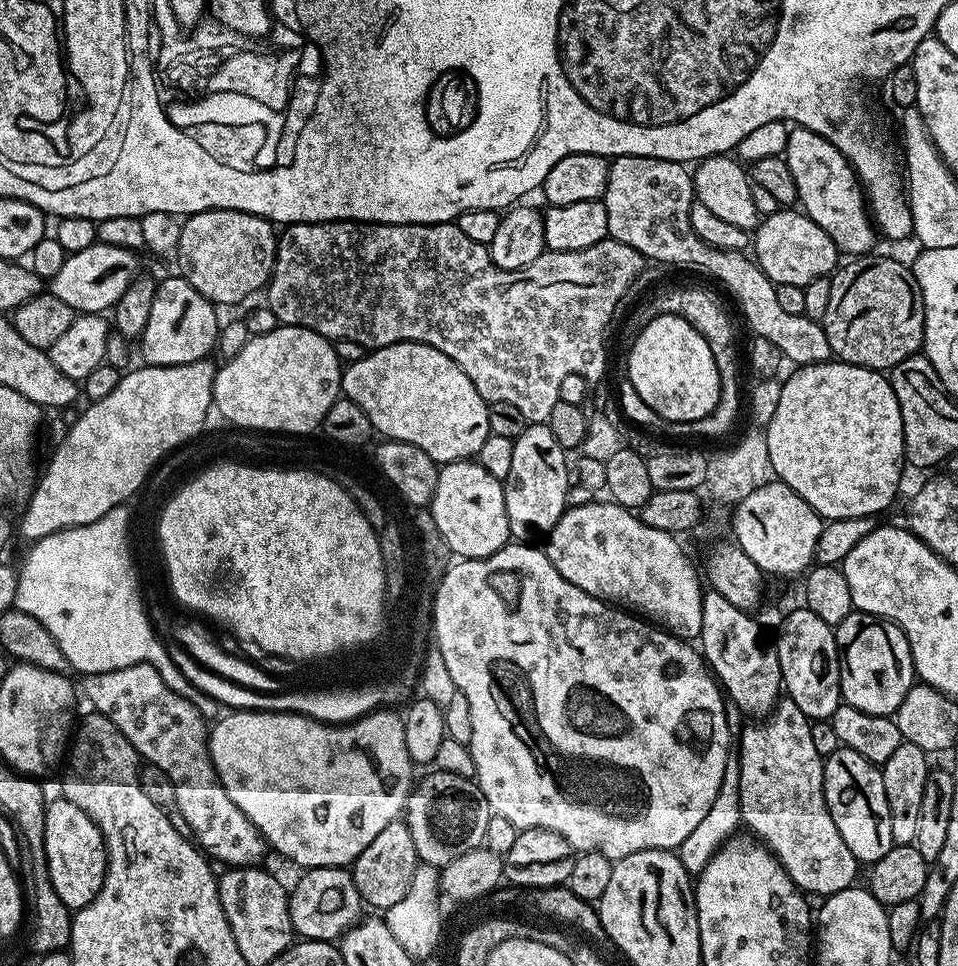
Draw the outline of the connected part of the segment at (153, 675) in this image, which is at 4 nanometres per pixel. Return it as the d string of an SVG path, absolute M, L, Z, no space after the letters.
M138 663L114 671L89 673L83 680L83 699L85 696L96 707L93 709L99 715L110 718L110 722L118 726L130 746L134 746L136 755L147 763L149 760L176 787L176 808L180 811L181 818L188 823L187 831L194 837L195 843L213 861L221 860L224 866L246 868L255 865L259 861L256 859L260 856L260 844L262 848L260 831L254 826L254 822L250 822L250 818L246 818L246 814L242 814L242 810L238 810L238 806L234 806L234 802L230 802L230 794L226 794L221 786L208 750L210 728L204 716L198 714L196 707L174 690L170 690L170 686L166 686L162 676L158 674L157 668L148 663Z

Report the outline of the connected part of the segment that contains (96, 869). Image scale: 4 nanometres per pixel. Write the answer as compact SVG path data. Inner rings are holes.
M49 799L46 804L44 853L50 870L50 882L69 910L85 908L100 892L108 869L108 848L100 827L74 802Z

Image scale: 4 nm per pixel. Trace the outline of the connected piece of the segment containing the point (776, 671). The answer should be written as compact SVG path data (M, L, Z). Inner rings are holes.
M708 590L704 592L702 630L698 637L704 643L702 655L714 673L727 699L732 700L744 712L771 713L782 696L780 663L775 647L764 641L758 625L749 613L730 606L722 594Z

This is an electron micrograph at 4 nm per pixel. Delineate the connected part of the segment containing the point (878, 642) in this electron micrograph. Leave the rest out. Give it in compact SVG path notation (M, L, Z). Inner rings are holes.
M855 610L841 624L835 625L834 631L840 651L840 694L843 703L866 714L895 714L914 683L912 655L904 631L891 620Z

